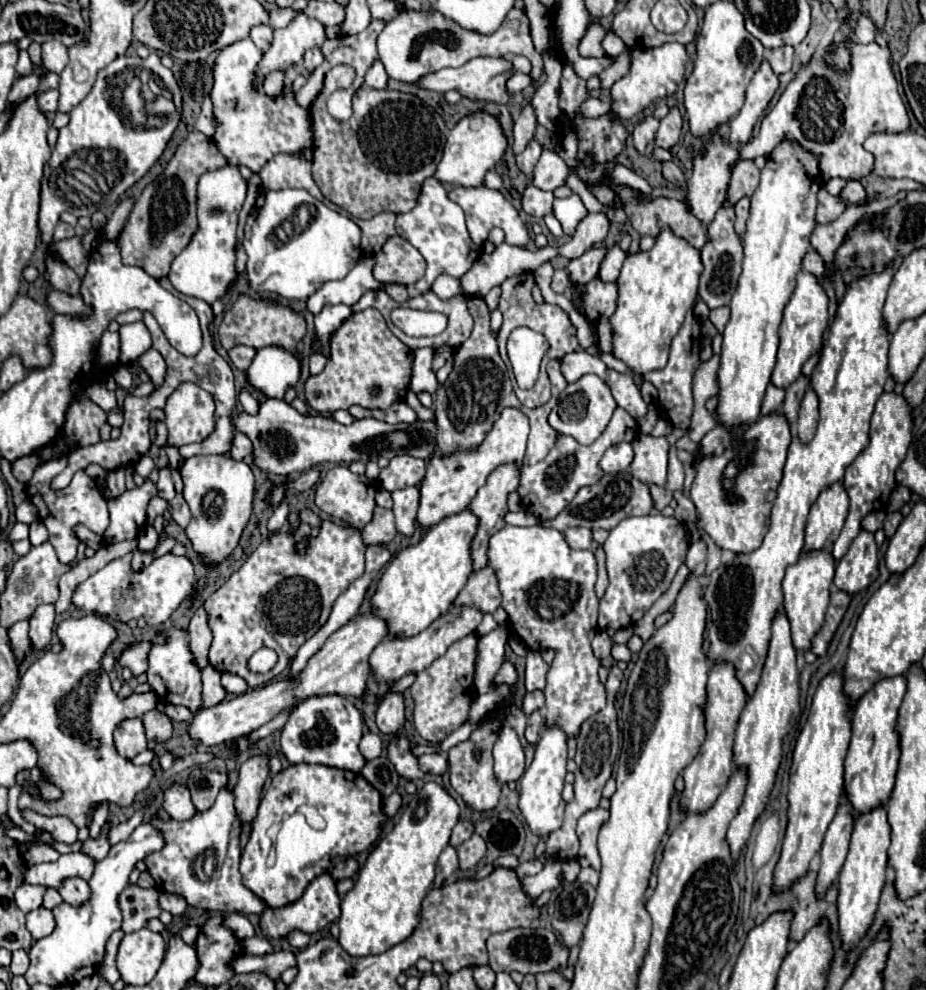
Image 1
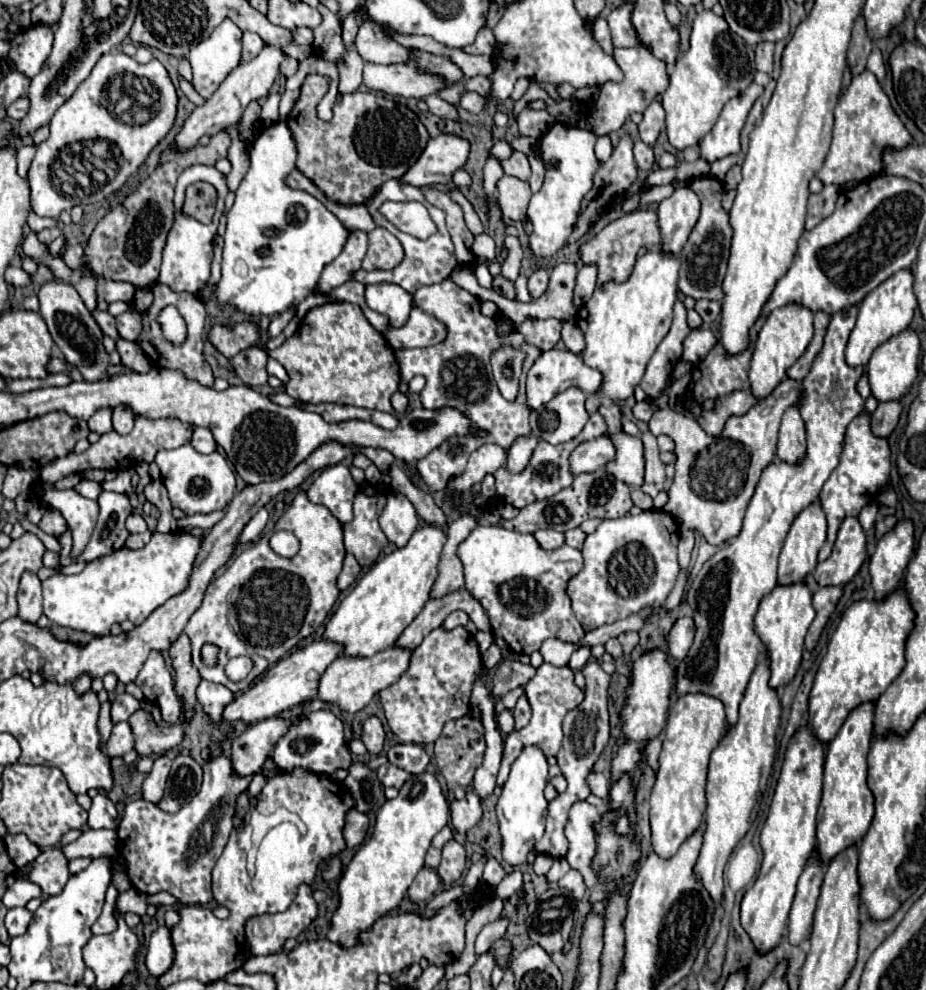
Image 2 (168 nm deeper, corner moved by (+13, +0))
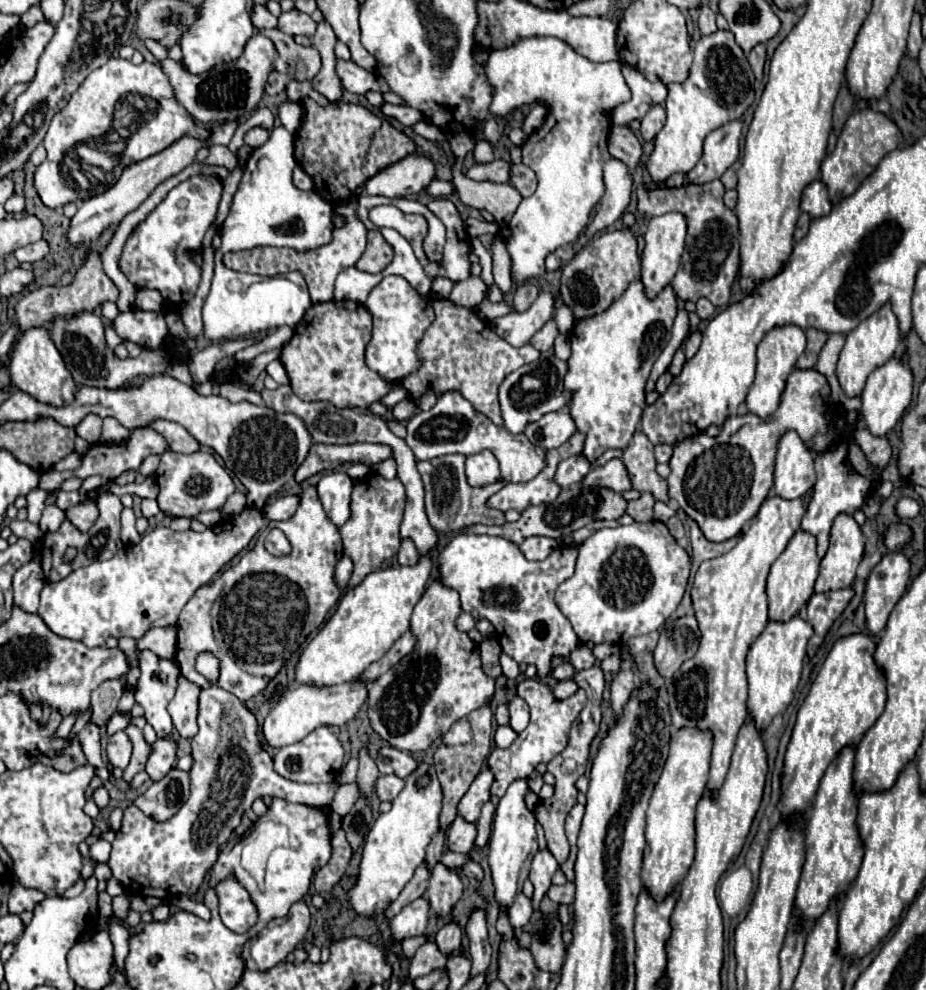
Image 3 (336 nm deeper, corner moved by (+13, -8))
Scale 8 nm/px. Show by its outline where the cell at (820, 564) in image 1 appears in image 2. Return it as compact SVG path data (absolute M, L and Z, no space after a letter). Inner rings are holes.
M795 582L789 586L775 586L773 592L769 592L761 604L759 604L759 612L755 616L755 630L761 638L761 642L765 644L769 656L771 656L771 680L769 684L773 688L779 688L783 684L787 684L799 664L801 664L801 652L803 652L803 638L815 618L815 610L811 604L813 592L809 590L807 582Z

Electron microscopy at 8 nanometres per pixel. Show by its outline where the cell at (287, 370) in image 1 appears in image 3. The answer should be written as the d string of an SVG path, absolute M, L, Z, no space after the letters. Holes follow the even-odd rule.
M273 360L269 366L267 366L267 374L277 382L277 384L289 384L289 378L287 378L287 372L283 368L283 364L279 360Z

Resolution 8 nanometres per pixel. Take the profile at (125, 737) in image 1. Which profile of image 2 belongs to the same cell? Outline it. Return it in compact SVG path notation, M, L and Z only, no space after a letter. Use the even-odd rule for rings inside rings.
M119 722L113 726L113 732L105 744L105 754L109 758L115 758L115 756L123 756L127 754L129 750L133 748L133 734L131 734L131 728L127 722Z

